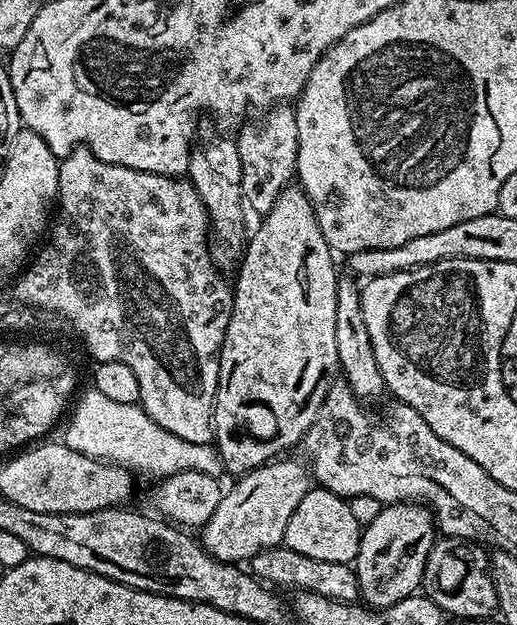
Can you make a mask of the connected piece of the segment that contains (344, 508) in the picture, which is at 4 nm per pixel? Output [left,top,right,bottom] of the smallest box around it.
[284,488,361,563]

